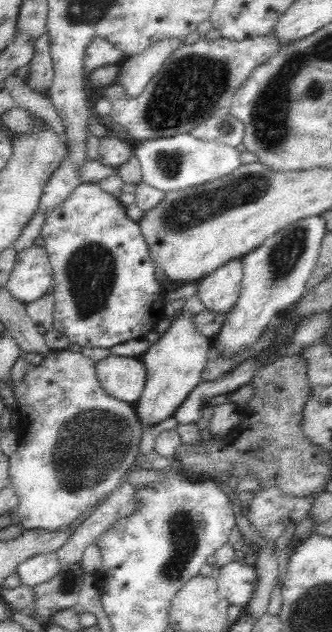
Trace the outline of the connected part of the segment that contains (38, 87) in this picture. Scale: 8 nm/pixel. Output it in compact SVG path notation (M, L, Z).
M43 32L34 42L32 57L26 64L27 75L24 78L27 89L37 94L45 94L51 86L54 79L54 69L51 55L49 52L48 34Z

